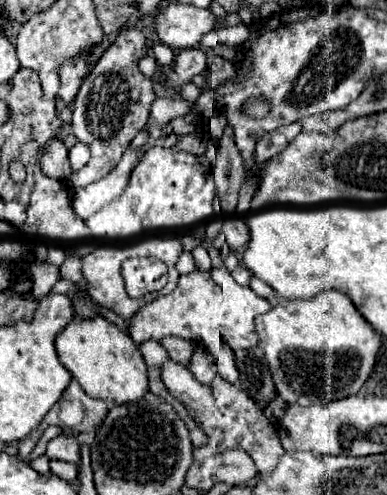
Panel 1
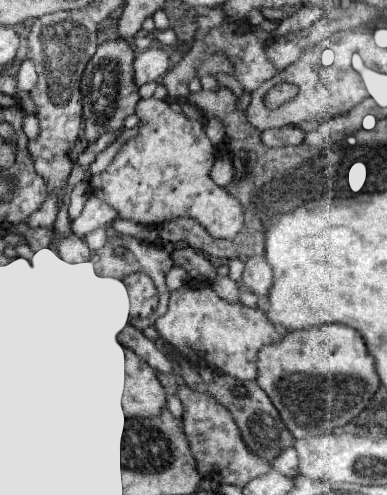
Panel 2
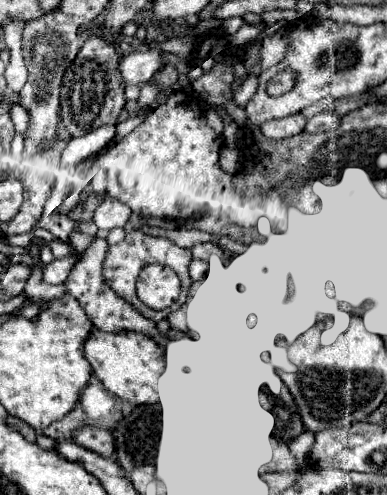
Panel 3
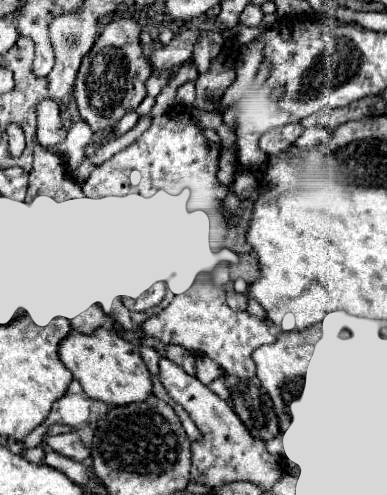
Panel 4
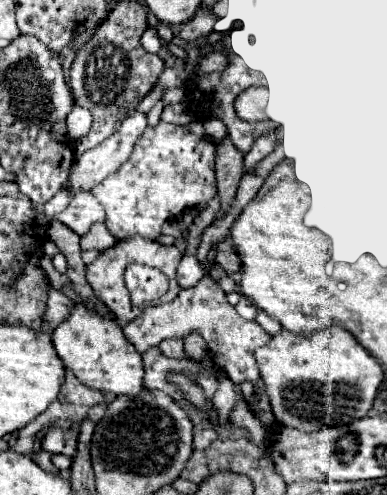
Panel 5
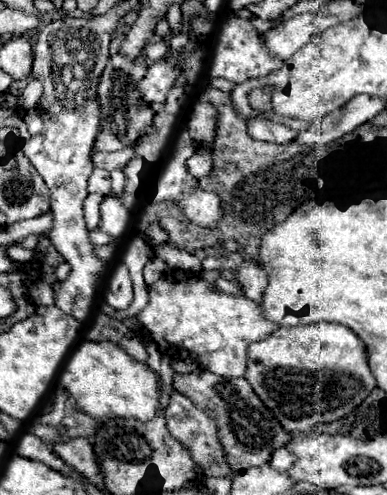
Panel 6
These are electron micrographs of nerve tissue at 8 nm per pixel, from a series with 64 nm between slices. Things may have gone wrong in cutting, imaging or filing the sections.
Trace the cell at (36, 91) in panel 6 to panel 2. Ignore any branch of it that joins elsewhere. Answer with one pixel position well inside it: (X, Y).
(27, 78)

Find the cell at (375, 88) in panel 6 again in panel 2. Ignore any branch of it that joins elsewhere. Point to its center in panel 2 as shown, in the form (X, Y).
(333, 79)

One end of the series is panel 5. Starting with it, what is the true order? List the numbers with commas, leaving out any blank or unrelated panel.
5, 1, 4, 3, 2, 6

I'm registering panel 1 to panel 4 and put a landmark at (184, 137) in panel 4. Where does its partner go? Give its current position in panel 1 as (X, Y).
(184, 167)

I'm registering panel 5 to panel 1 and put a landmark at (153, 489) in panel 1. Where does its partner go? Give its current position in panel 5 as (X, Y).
(153, 481)

